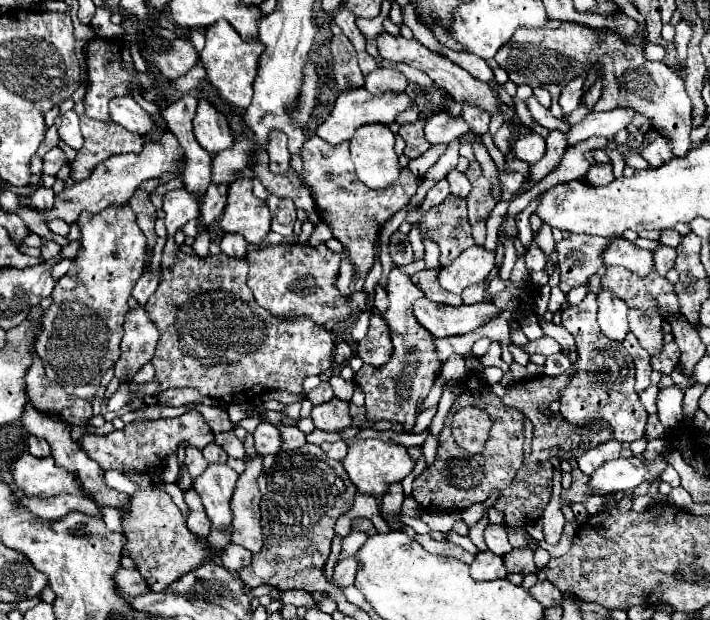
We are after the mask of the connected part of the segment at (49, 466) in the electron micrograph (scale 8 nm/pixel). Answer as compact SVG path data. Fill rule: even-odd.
M24 453L24 455L22 455L22 457L18 457L18 461L14 463L12 477L14 477L16 487L18 487L18 489L22 491L22 495L26 495L26 497L54 497L54 495L58 495L58 493L78 493L78 495L82 495L82 493L78 491L76 483L74 483L72 473L64 473L64 469L60 469L60 467L54 463L54 459L52 459L52 457L38 459L38 457L32 457L30 453Z

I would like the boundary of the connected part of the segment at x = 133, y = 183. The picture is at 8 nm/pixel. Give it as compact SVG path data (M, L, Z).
M166 131L158 143L146 143L142 153L124 153L124 155L108 157L108 161L102 161L100 165L96 165L96 169L92 171L92 175L88 179L78 181L70 187L64 187L64 191L60 191L54 197L52 209L42 211L44 221L48 223L52 219L62 219L72 225L78 221L82 211L100 213L108 205L124 205L124 203L128 203L128 199L132 197L132 193L136 191L136 187L142 181L160 177L166 171L172 171L172 173L182 171L182 165L184 165L182 157L184 157L184 151L180 149L178 139L170 131Z

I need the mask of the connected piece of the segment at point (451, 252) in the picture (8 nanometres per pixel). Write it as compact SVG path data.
M448 195L440 205L430 207L420 221L420 235L440 247L440 265L450 265L466 247L474 243L468 225L466 201Z

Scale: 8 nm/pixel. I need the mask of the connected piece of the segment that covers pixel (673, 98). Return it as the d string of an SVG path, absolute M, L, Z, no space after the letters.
M550 21L544 29L518 29L510 43L504 45L504 49L496 55L498 65L508 71L508 77L516 85L530 85L530 87L542 87L548 91L552 85L564 85L564 75L580 75L586 71L594 71L602 75L602 95L594 107L594 111L612 111L616 107L630 107L638 113L648 115L654 119L654 125L660 127L660 133L666 135L674 147L676 157L684 157L690 149L690 129L692 129L692 107L690 97L684 91L684 81L670 69L668 65L660 61L648 61L644 59L644 47L624 41L612 31L600 31L584 23L570 23L570 21Z

